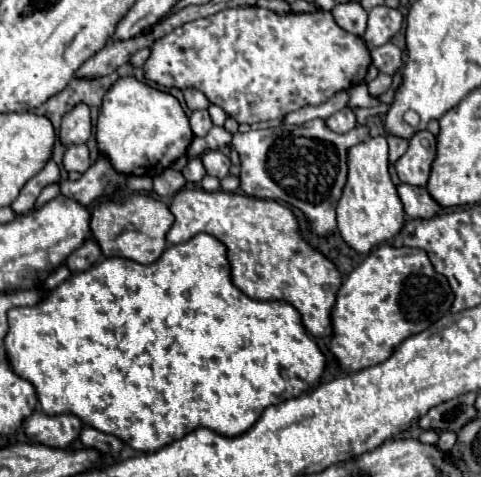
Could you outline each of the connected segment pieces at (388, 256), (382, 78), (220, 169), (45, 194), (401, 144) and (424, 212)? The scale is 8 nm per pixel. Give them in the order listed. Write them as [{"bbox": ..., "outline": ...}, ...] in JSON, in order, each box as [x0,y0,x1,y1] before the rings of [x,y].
[{"bbox":[329,244,453,374],"outline":[[[391,244],[379,246],[343,280],[343,284],[337,292],[337,300],[331,310],[333,336],[331,336],[329,350],[335,356],[335,360],[339,362],[341,370],[351,372],[351,374],[359,372],[367,366],[379,364],[385,358],[389,358],[389,354],[393,352],[393,348],[397,344],[401,344],[411,334],[419,334],[425,328],[429,328],[433,322],[437,322],[441,316],[445,316],[449,312],[451,304],[453,304],[453,292],[451,292],[449,284],[445,282],[445,276],[435,274],[433,264],[429,262],[429,258],[425,256],[423,250],[405,248],[405,246],[397,248]]]},{"bbox":[369,74,391,96],"outline":[[[379,74],[373,82],[369,82],[369,92],[371,92],[371,96],[381,96],[389,86],[391,86],[391,76]]]},{"bbox":[201,150,231,180],"outline":[[[211,150],[211,152],[203,154],[201,160],[203,160],[203,164],[205,164],[209,176],[215,176],[215,178],[219,178],[219,180],[223,180],[225,176],[229,176],[231,160],[229,160],[223,152],[219,152],[219,150]]]},{"bbox":[33,184,59,210],"outline":[[[57,184],[47,186],[47,188],[41,192],[41,196],[37,198],[37,202],[35,202],[35,206],[33,206],[33,208],[35,208],[35,210],[39,210],[39,208],[41,208],[41,206],[45,206],[49,200],[53,200],[57,194],[59,194],[59,186],[57,186]]]},{"bbox":[387,136,407,164],"outline":[[[387,136],[387,142],[389,142],[389,162],[395,164],[407,150],[407,140],[401,140],[401,138],[395,138],[395,136]]]},{"bbox":[397,184,443,220],"outline":[[[401,184],[401,186],[397,186],[397,192],[399,192],[399,198],[401,198],[403,206],[405,206],[405,214],[409,218],[431,220],[431,218],[439,216],[439,212],[443,210],[441,204],[433,200],[433,196],[429,194],[427,188]]]}]

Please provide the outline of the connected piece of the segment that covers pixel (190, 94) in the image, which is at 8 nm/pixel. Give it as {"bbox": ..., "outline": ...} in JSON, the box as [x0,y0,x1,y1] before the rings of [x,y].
{"bbox":[183,88,209,112],"outline":[[[187,88],[183,90],[185,94],[185,102],[187,106],[195,112],[195,110],[207,110],[209,108],[209,100],[199,92],[199,90],[193,90],[193,88]]]}

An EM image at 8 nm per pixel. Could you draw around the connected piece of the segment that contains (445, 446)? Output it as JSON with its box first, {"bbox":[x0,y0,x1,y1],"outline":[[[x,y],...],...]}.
{"bbox":[435,432,457,452],"outline":[[[441,432],[439,440],[435,442],[435,448],[441,450],[441,452],[449,452],[453,448],[455,440],[457,440],[457,434],[453,434],[453,432]]]}

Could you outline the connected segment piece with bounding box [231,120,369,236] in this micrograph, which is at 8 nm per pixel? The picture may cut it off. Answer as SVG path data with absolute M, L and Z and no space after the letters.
M311 120L301 126L277 126L269 130L251 130L247 134L237 132L233 136L233 148L239 152L241 160L241 190L255 198L279 200L299 208L309 222L309 230L317 236L329 236L337 228L335 204L339 202L343 188L347 184L347 152L351 146L369 138L369 126L355 126L345 134L337 134L327 128L325 120Z

